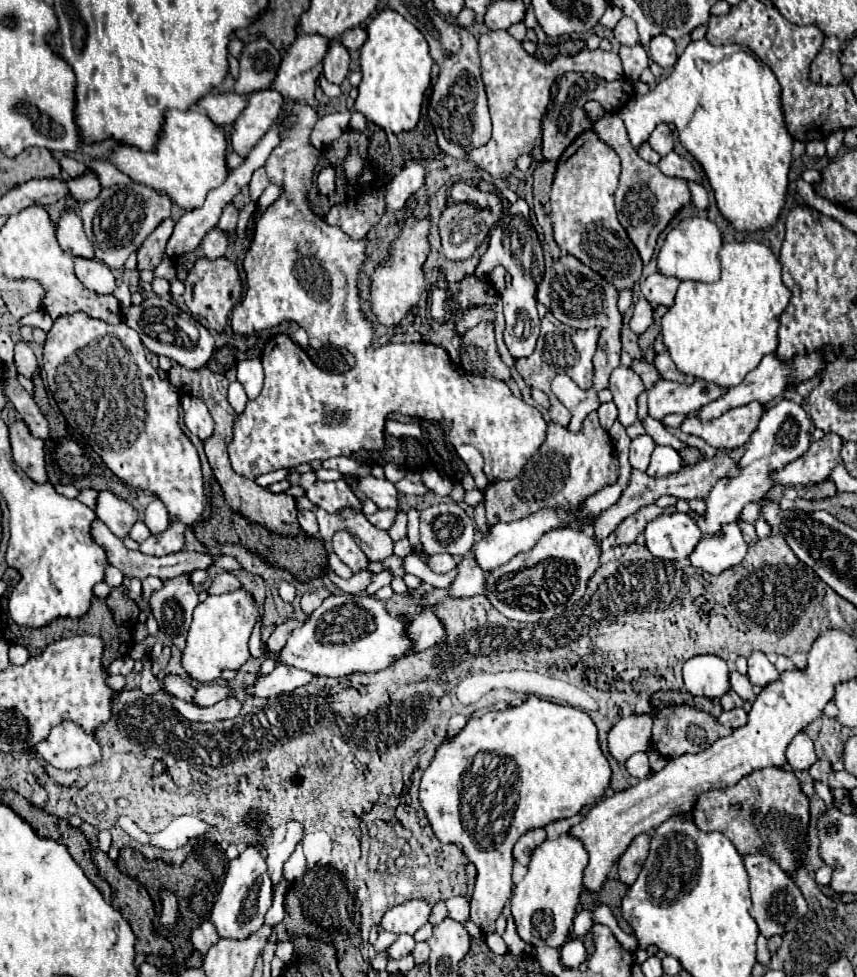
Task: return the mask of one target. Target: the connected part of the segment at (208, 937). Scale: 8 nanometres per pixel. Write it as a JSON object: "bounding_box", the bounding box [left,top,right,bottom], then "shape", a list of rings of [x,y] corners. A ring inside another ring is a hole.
{"bounding_box":[189,922,219,954],"shape":[[[203,922],[199,928],[191,930],[189,940],[191,940],[191,944],[193,944],[193,948],[197,952],[205,954],[209,950],[209,946],[219,940],[219,934],[217,934],[217,930],[215,930],[215,926],[211,922]]]}

